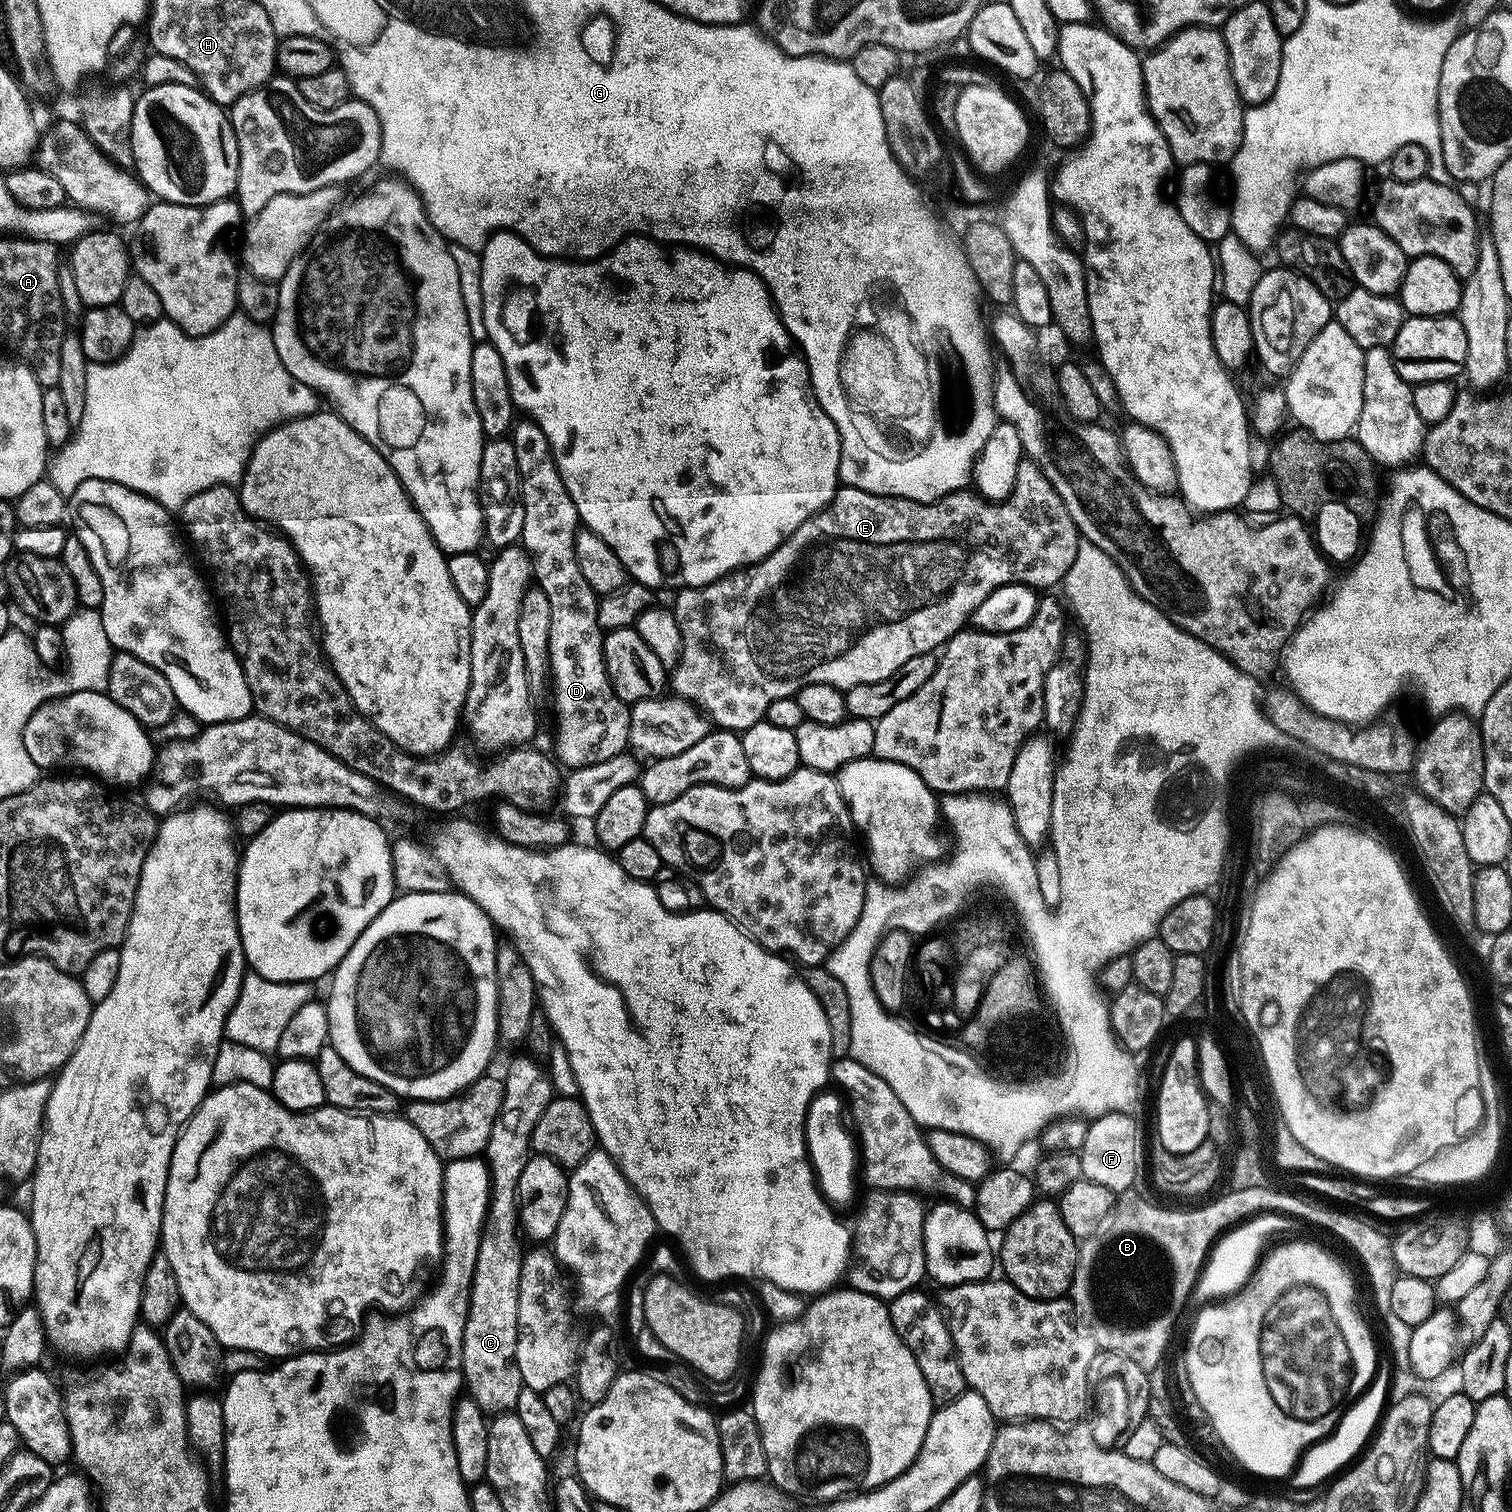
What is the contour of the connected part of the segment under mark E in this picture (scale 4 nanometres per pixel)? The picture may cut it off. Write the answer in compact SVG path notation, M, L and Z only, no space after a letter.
M1027 458L1020 461L1014 490L999 502L978 498L972 490L951 492L941 500L923 504L906 498L870 494L866 490L847 486L837 487L832 501L809 520L802 522L802 526L798 526L798 530L794 530L794 534L790 534L790 538L786 538L786 542L782 542L782 546L778 546L778 550L771 552L765 560L750 564L747 568L737 568L735 572L721 576L704 588L681 587L675 593L676 605L671 605L670 610L676 616L678 630L682 634L682 654L680 665L670 676L671 691L695 705L717 729L743 734L750 726L764 719L770 702L778 702L778 698L787 696L795 697L796 691L802 686L825 684L847 690L862 686L862 682L882 682L882 678L890 678L890 674L894 674L898 666L910 662L910 658L943 649L971 621L974 610L978 610L978 606L982 606L982 602L986 602L986 598L990 598L990 594L1002 586L1024 584L1037 590L1052 590L1055 584L1057 587L1063 581L1070 566L1074 566L1074 554L1078 554L1081 539L1074 518L1070 518L1070 510L1066 510L1058 490L1050 486L1044 471Z

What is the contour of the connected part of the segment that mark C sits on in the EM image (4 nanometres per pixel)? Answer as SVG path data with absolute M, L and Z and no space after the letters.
M521 1054L509 1066L508 1073L503 1073L502 1079L502 1106L494 1122L494 1130L490 1130L490 1142L483 1151L492 1179L492 1193L488 1198L484 1230L480 1233L478 1262L474 1266L462 1342L466 1392L486 1414L511 1413L518 1402L518 1394L525 1388L516 1365L518 1282L524 1261L524 1252L520 1248L522 1229L516 1187L530 1155L534 1126L538 1126L542 1110L546 1110L546 1106L554 1099L549 1073L527 1054Z

